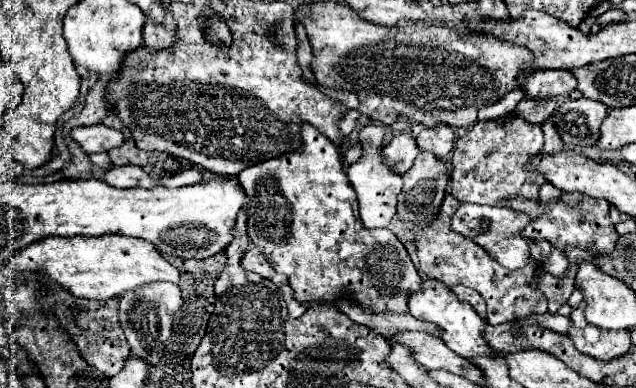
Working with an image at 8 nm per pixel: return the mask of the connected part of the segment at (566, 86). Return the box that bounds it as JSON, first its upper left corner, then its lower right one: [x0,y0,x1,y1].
[524,70,576,98]

